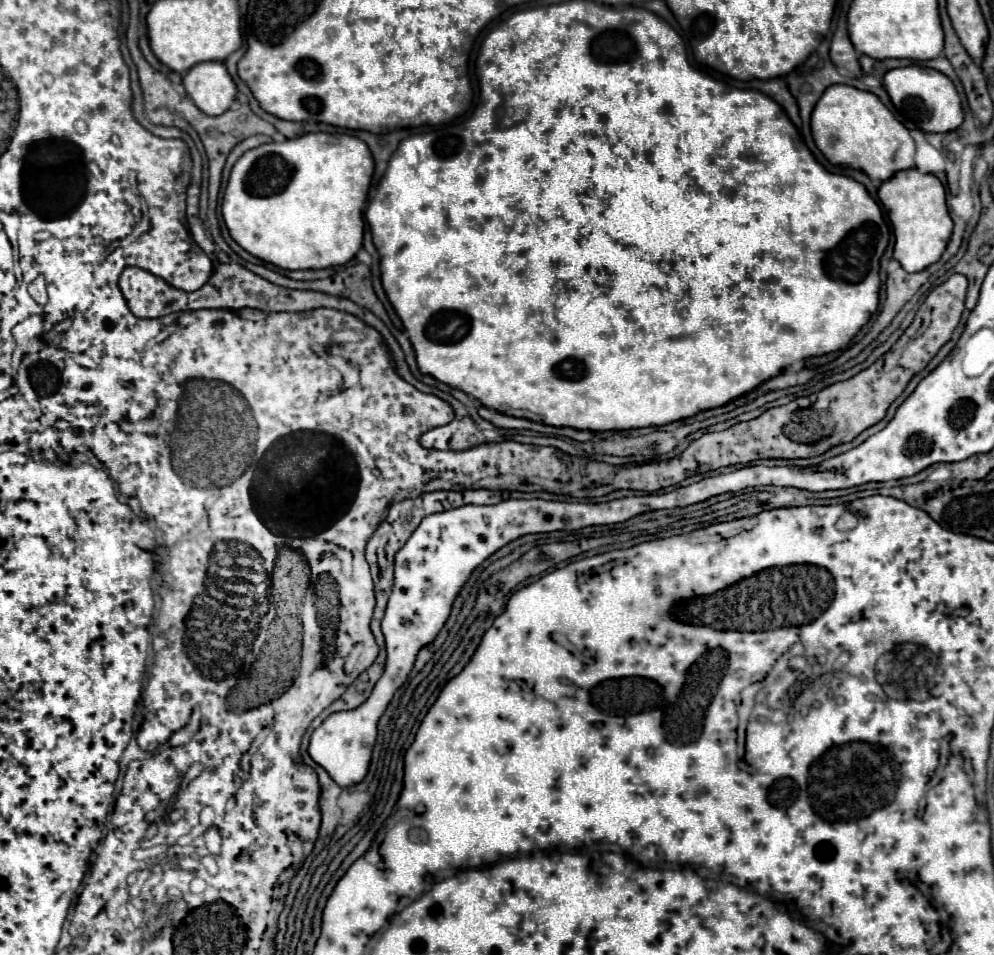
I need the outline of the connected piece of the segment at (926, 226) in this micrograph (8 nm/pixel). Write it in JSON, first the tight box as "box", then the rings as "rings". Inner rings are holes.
{"box":[878,169,952,273],"rings":[[[916,169],[894,173],[878,187],[878,199],[894,227],[894,259],[908,273],[922,271],[936,263],[952,235],[952,219],[946,209],[946,191],[934,175],[920,175]]]}

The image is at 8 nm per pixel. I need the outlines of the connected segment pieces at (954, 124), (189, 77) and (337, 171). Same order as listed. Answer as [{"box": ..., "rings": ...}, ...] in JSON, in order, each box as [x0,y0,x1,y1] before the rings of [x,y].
[{"box":[884,67,964,133],"rings":[[[898,67],[890,69],[884,75],[884,89],[888,91],[896,111],[914,127],[924,133],[948,133],[962,125],[964,113],[960,105],[960,97],[956,93],[954,83],[940,71],[928,67]]]},{"box":[182,61,236,115],"rings":[[[220,61],[194,65],[182,77],[182,85],[194,105],[208,115],[222,115],[236,97],[236,85]]]},{"box":[222,133,374,269],"rings":[[[306,133],[282,143],[266,143],[246,151],[232,167],[222,217],[230,237],[250,255],[280,269],[326,269],[348,263],[362,247],[364,207],[374,173],[374,159],[368,145],[344,133]]]}]

